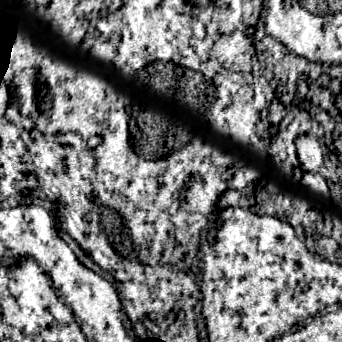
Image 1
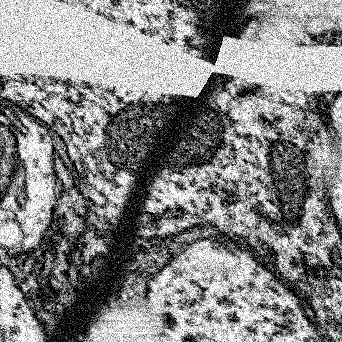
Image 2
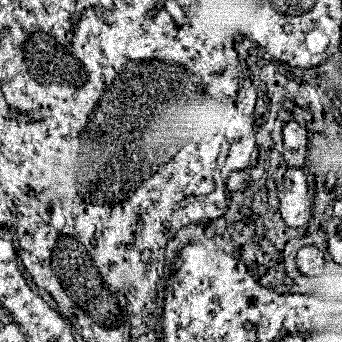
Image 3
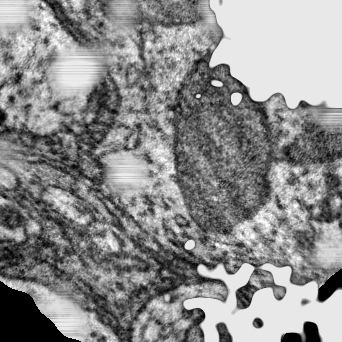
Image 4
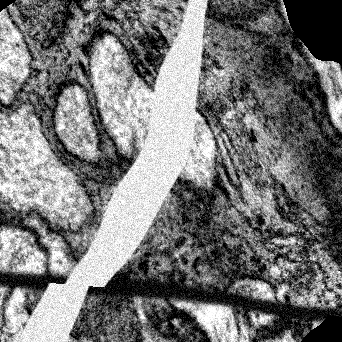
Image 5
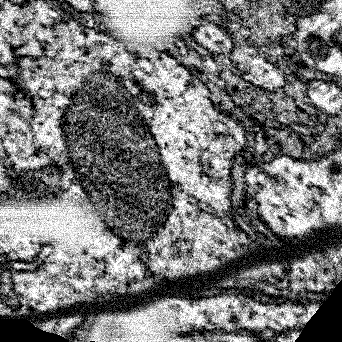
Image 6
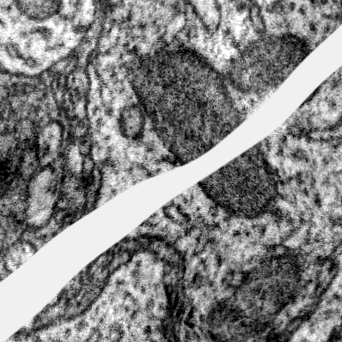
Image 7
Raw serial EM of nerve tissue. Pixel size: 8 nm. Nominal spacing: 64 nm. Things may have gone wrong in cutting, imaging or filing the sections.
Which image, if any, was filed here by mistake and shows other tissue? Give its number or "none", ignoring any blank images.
5

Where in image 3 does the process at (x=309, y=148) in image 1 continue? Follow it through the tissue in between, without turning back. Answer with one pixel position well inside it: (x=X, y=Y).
(x=296, y=141)

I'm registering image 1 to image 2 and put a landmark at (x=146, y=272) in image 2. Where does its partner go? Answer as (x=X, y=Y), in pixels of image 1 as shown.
(x=285, y=214)

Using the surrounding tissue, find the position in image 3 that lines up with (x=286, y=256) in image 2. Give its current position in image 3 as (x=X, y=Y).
(x=139, y=334)

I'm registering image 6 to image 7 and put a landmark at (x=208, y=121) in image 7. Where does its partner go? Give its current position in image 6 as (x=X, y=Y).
(x=108, y=164)

